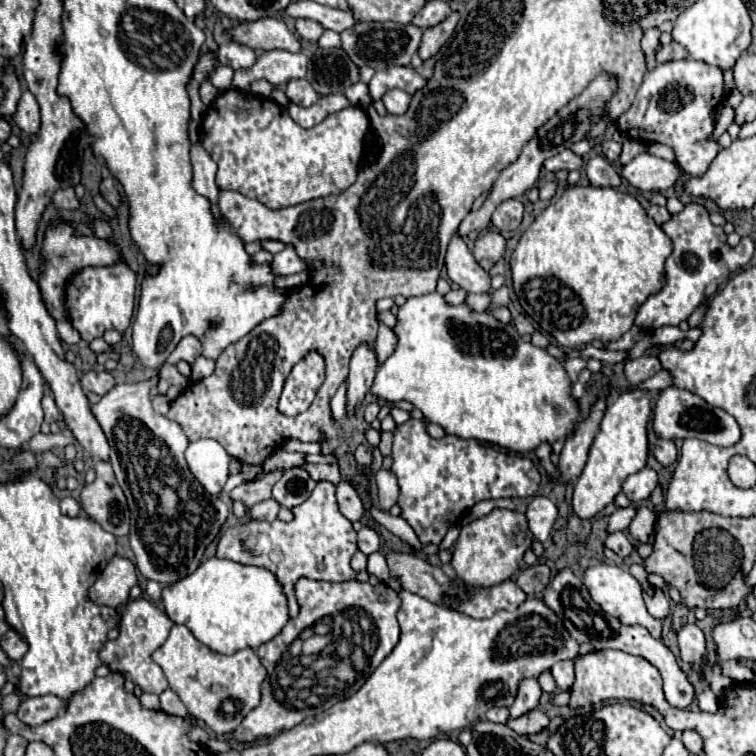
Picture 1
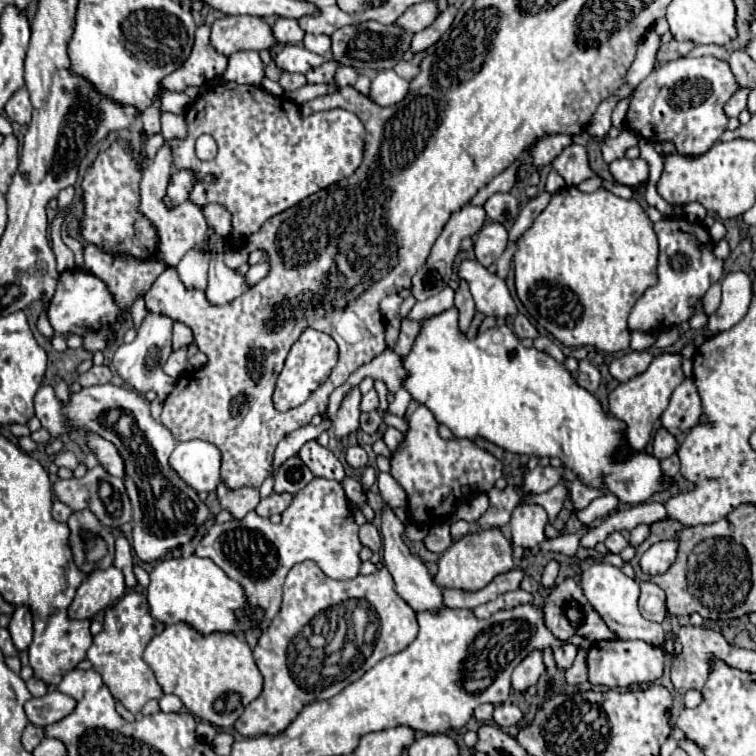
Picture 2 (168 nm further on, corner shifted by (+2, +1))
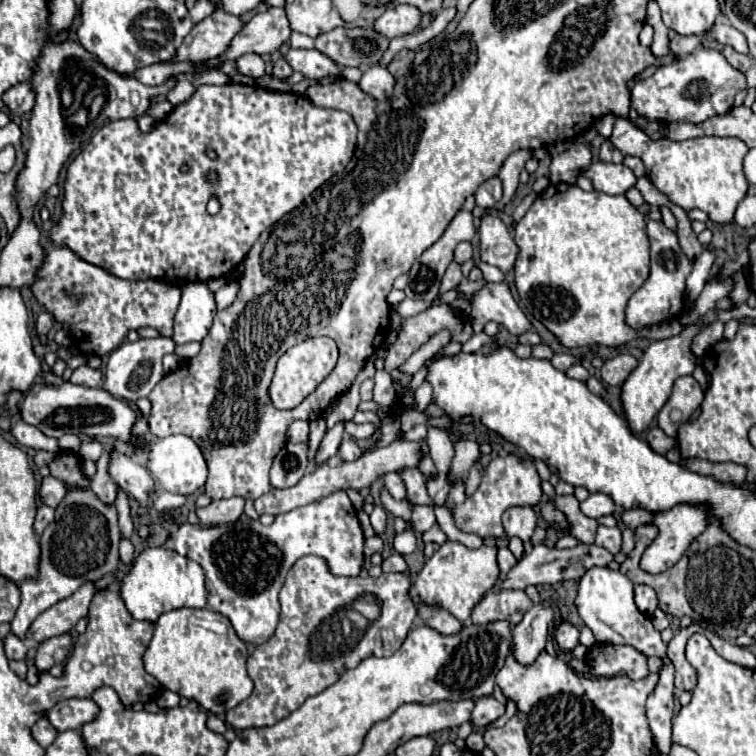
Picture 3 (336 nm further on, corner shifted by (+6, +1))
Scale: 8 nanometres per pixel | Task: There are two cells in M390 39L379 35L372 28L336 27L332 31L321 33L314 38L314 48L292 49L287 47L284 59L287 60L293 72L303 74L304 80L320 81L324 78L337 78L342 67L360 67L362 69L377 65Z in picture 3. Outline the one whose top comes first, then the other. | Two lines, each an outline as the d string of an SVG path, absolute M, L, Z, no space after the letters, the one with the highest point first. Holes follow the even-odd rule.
M336 27L314 38L314 48L341 67L362 69L377 65L390 39L372 28Z
M287 47L283 56L293 72L303 74L304 80L320 81L324 78L337 78L341 73L342 67L338 63L315 48L292 49Z

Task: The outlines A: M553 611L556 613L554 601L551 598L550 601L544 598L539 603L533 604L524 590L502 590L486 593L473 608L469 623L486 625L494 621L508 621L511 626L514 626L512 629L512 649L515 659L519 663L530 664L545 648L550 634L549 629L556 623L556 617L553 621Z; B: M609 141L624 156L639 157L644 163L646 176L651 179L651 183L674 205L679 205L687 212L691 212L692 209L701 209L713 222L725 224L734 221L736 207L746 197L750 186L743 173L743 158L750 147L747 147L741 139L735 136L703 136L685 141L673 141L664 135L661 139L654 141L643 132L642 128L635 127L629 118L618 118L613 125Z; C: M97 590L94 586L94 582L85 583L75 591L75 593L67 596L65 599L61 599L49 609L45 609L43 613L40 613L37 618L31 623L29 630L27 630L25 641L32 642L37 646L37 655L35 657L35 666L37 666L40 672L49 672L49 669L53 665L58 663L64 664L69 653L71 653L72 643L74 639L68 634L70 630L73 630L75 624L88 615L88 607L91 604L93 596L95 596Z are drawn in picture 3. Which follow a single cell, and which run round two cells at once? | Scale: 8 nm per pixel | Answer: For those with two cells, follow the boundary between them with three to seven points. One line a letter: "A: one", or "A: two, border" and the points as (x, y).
A: two, border (533, 604), (524, 613), (522, 618), (513, 625)
B: one
C: two, border (67, 633), (52, 636), (36, 645)

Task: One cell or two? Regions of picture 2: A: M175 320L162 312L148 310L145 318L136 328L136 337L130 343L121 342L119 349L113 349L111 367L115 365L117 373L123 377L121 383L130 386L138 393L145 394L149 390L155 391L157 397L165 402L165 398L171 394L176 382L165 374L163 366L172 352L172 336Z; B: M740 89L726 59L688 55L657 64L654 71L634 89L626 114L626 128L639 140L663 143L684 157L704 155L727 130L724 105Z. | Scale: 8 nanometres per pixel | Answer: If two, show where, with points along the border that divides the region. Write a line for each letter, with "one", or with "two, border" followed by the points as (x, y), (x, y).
A: one
B: one

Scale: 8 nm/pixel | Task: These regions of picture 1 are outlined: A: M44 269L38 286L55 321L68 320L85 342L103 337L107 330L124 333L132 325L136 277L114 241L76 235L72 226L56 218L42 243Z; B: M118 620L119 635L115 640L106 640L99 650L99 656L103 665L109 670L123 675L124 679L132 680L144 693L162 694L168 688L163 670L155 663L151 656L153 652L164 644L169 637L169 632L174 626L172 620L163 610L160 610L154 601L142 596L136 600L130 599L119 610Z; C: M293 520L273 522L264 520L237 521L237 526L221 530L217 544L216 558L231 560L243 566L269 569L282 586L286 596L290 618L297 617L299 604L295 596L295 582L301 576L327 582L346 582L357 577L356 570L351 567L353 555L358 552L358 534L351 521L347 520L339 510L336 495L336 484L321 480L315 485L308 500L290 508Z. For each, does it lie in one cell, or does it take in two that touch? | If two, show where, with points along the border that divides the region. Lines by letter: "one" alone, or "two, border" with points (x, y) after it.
A: two, border (122, 260), (110, 265), (81, 267), (65, 281), (63, 303), (68, 319)
B: one
C: one

